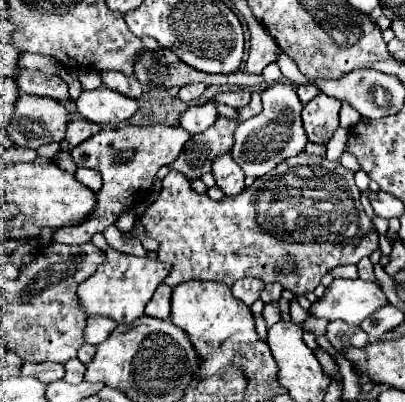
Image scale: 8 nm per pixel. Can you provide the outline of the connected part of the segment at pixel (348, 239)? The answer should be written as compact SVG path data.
M300 152L296 158L288 158L284 162L280 162L280 166L276 166L276 170L272 170L272 174L266 174L264 178L256 178L252 186L244 188L240 194L236 196L224 196L222 200L210 200L206 194L196 194L190 186L190 180L180 174L180 172L170 172L164 180L162 180L162 190L160 190L160 196L154 200L154 204L142 214L140 222L142 222L142 228L146 232L148 238L154 238L160 242L160 250L158 250L158 260L160 262L168 262L172 264L170 268L170 274L168 278L164 278L164 282L168 286L176 286L180 282L188 282L188 280L214 280L214 282L224 282L226 286L232 286L236 280L240 278L258 278L258 280L264 280L266 284L270 282L278 282L282 284L282 288L294 292L296 296L304 294L304 292L312 292L318 284L320 284L320 278L330 272L332 268L336 266L342 266L342 264L358 264L364 256L370 256L374 250L378 250L378 232L374 226L370 226L370 218L366 216L364 208L356 202L356 194L360 194L358 186L354 184L354 172L344 168L340 162L330 162L328 158L324 156L308 156L304 152Z

